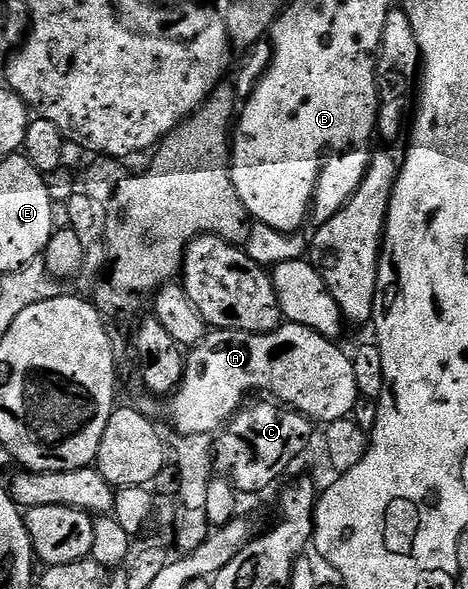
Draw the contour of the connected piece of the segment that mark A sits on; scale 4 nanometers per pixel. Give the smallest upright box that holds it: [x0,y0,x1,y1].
[171,323,362,435]

